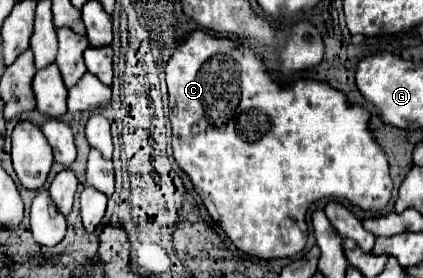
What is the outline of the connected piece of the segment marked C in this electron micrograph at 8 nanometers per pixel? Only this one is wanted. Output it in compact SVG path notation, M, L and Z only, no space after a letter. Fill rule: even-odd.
M193 31L191 35L185 37L185 41L175 49L171 59L167 61L165 67L167 73L167 87L169 87L169 109L171 109L171 145L173 157L179 163L179 167L185 171L185 175L191 179L197 195L203 199L203 205L207 207L211 219L225 231L225 235L233 241L233 245L253 257L259 259L285 259L293 257L301 252L306 245L306 234L301 229L301 221L307 213L311 203L331 197L331 199L347 199L351 205L371 211L371 213L381 213L385 205L389 203L391 197L391 177L389 177L389 163L383 153L383 149L375 143L371 131L369 131L369 113L361 109L359 105L347 103L345 95L337 89L331 89L327 83L319 83L313 79L297 79L289 89L281 87L279 83L271 81L267 75L267 69L263 67L261 59L245 45L239 45L231 39L225 37L215 37L205 31Z

